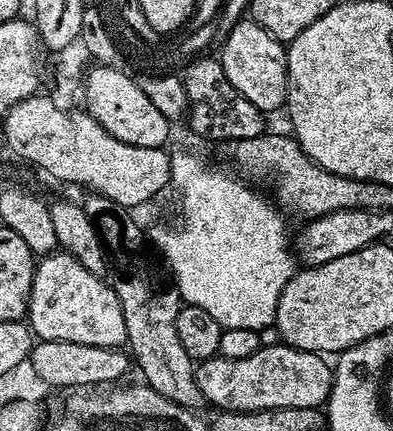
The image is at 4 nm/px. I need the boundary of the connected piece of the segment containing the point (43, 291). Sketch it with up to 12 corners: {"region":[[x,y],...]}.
{"region":[[67,252],[37,261],[38,340],[122,348],[113,283]]}

